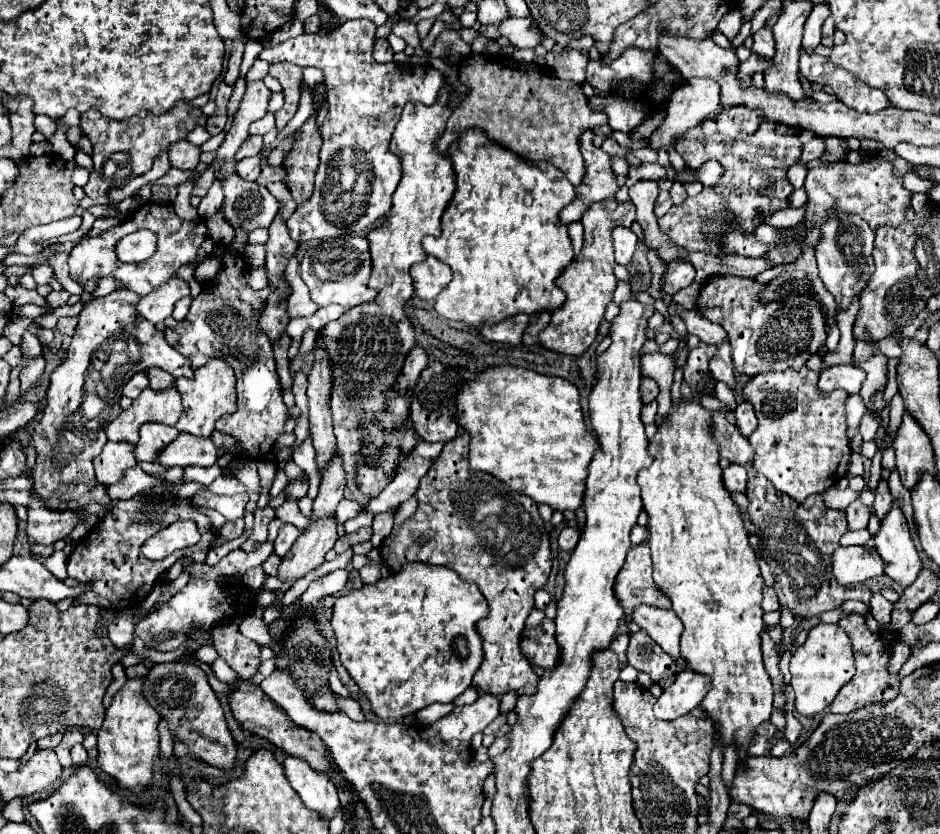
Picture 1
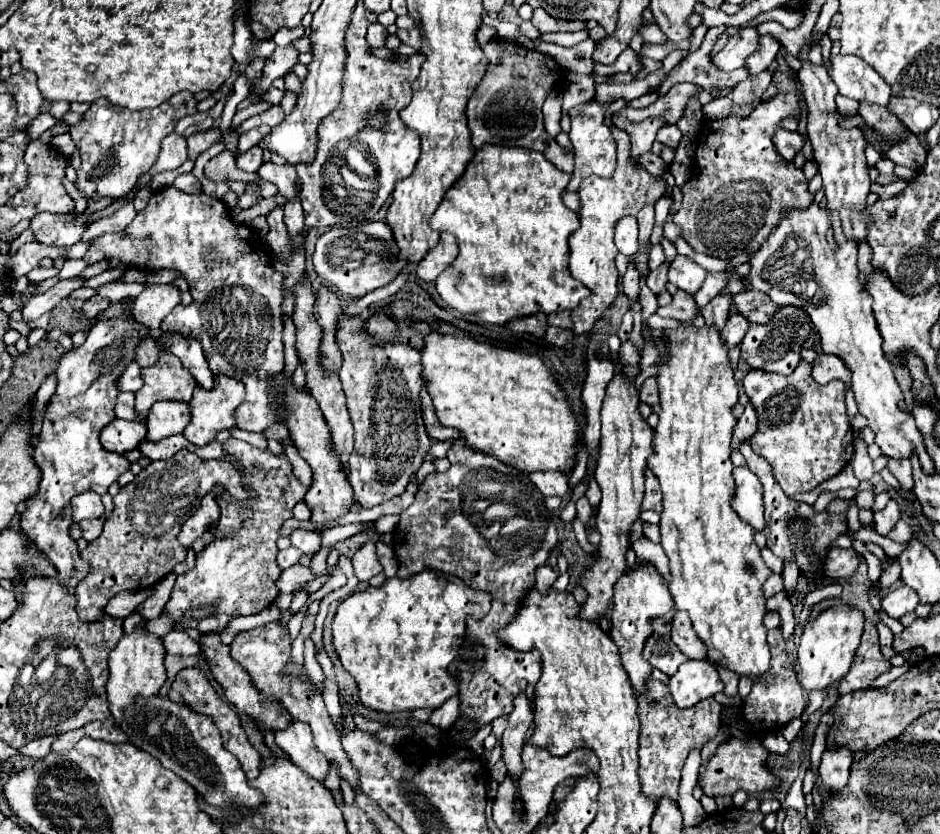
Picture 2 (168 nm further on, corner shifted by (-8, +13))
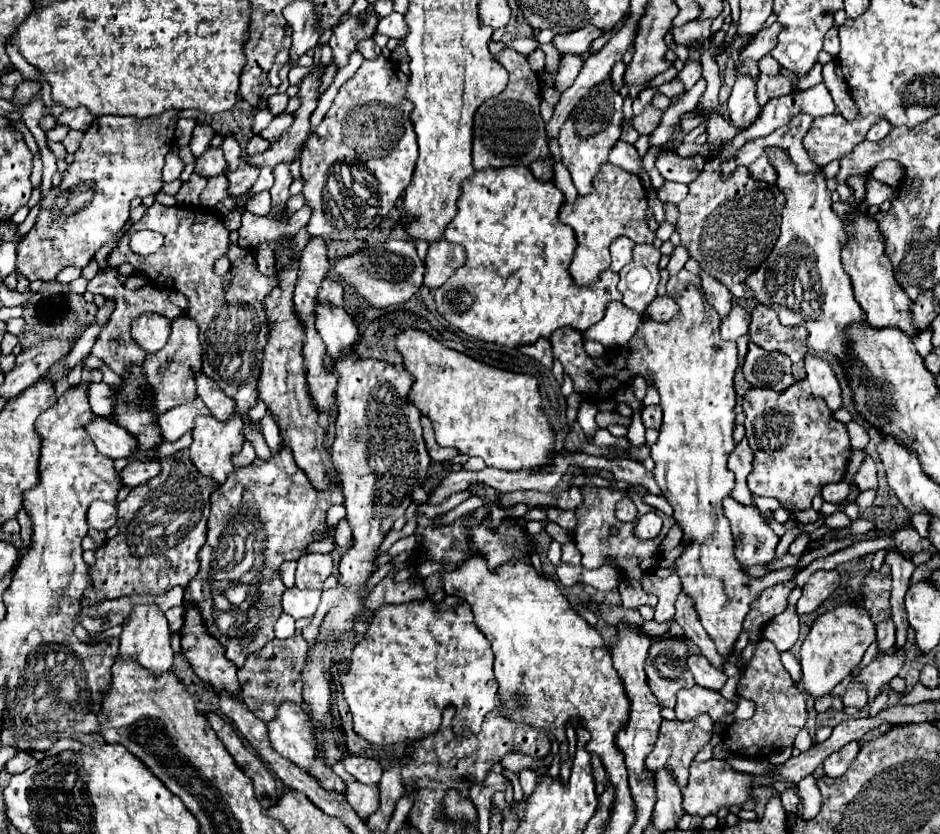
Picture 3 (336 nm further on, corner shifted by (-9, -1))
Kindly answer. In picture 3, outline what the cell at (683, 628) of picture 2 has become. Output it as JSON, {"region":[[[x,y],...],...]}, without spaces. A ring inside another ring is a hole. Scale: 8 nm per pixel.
{"region":[[[687,654],[687,668],[691,670],[695,682],[703,688],[721,690],[721,686],[727,680],[727,676],[721,674],[719,670],[715,670],[703,654]]]}

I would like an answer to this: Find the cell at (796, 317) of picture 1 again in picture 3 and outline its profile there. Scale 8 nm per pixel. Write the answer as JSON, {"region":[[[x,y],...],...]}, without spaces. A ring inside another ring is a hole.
{"region":[[[749,342],[749,352],[743,362],[743,376],[751,386],[771,388],[777,392],[783,392],[795,382],[787,354],[765,352],[753,342]]]}

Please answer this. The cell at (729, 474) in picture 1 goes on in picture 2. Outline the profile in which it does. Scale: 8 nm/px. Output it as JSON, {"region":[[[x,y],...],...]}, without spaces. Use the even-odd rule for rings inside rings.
{"region":[[[734,468],[736,494],[732,494],[732,508],[740,516],[742,522],[754,528],[754,532],[762,532],[764,522],[764,504],[762,504],[762,484],[758,476],[748,468]]]}

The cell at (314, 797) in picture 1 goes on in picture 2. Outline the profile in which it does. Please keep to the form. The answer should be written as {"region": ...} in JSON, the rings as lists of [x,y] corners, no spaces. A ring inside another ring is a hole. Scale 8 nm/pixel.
{"region":[[[292,720],[288,728],[276,732],[276,744],[290,756],[290,760],[316,780],[324,780],[328,774],[328,760],[312,742],[312,730],[300,720]]]}

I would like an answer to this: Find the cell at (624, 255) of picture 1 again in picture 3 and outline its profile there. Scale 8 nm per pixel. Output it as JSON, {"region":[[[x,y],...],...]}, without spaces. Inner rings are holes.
{"region":[[[625,236],[613,240],[613,244],[611,244],[611,260],[613,260],[611,270],[619,272],[625,264],[629,264],[633,258],[633,248],[635,248],[635,242]]]}

